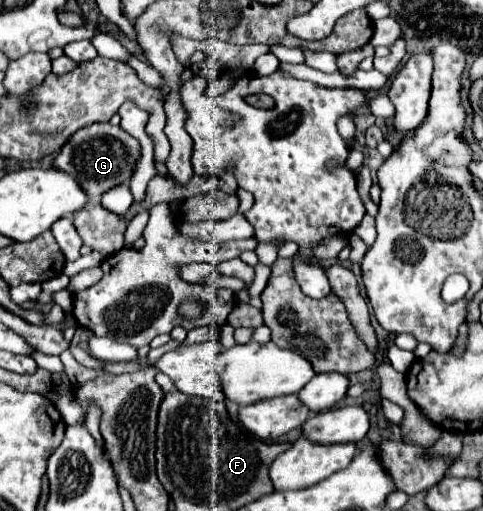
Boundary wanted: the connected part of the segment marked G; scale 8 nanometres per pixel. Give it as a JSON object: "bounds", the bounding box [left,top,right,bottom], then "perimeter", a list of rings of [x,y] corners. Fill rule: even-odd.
{"bounds":[54,123,140,199],"perimeter":[[[96,123],[72,135],[70,143],[62,147],[62,151],[56,155],[54,167],[68,171],[80,183],[80,187],[88,191],[92,199],[98,199],[104,191],[108,191],[108,187],[116,187],[116,183],[130,181],[138,157],[140,145],[136,139],[132,139],[132,135],[128,135],[122,127],[114,127],[110,123]]]}

